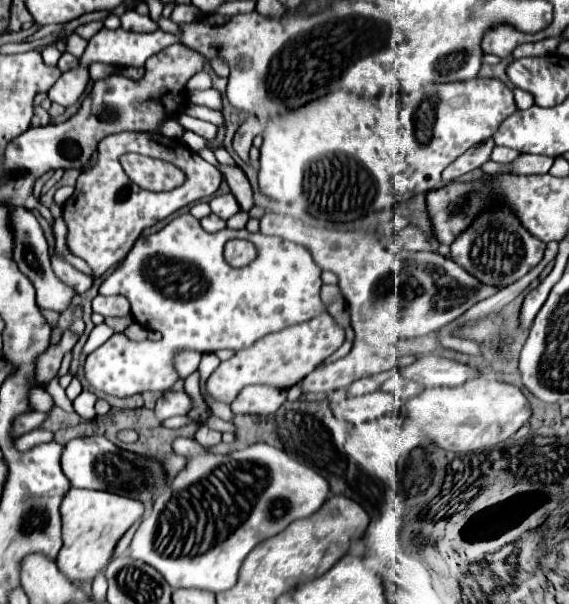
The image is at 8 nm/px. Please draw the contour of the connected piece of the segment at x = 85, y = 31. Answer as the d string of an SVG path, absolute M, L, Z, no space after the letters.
M97 20L97 22L87 22L87 24L79 26L79 28L75 28L75 32L81 38L93 38L101 28L103 28L103 20Z

